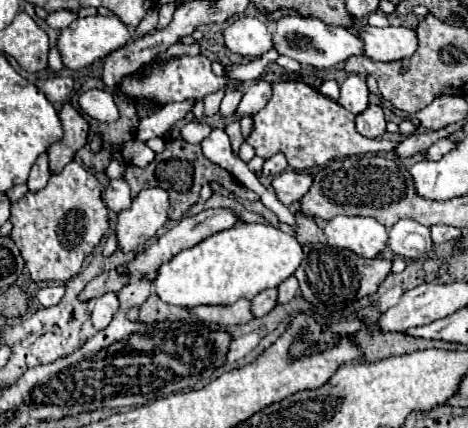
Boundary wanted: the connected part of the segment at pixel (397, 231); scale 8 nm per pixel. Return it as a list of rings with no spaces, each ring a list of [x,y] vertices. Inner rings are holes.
[[[400,219],[390,229],[388,245],[400,257],[420,259],[420,257],[424,257],[432,251],[430,227],[426,227],[422,223],[416,223],[414,219]]]

